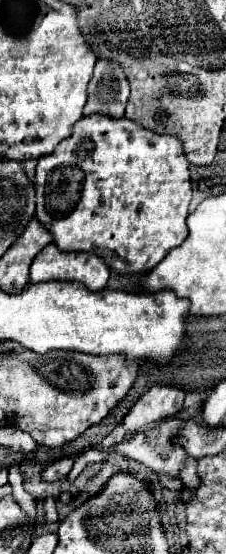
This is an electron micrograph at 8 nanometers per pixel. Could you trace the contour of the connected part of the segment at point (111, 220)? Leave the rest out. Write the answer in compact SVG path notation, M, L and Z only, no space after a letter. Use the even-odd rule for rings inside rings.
M87 116L81 118L75 126L73 126L73 134L69 138L65 138L61 144L57 144L57 148L49 154L39 158L37 164L37 180L35 180L35 190L37 190L37 212L35 218L51 232L53 242L59 250L63 252L91 252L99 258L105 260L105 264L115 270L117 274L145 274L147 270L155 268L165 254L183 244L183 240L187 238L187 208L191 202L191 176L189 176L189 162L183 156L183 146L179 144L177 138L173 136L161 136L155 132L149 132L145 128L141 128L139 124L121 118L121 120L113 120L107 116ZM69 156L75 156L75 164L69 164Z

